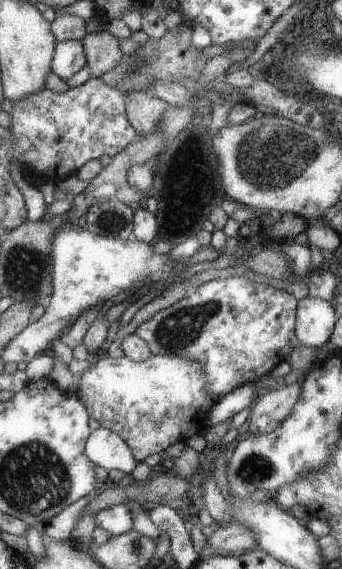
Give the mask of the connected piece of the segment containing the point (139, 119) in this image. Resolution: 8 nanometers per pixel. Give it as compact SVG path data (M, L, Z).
M137 89L129 90L126 96L127 118L133 128L142 136L155 132L168 105L163 100L151 98L148 93Z

